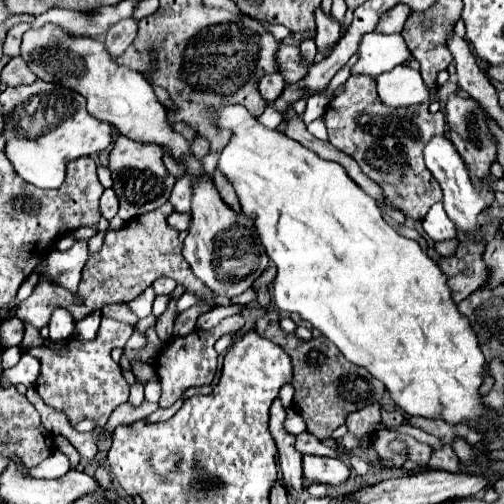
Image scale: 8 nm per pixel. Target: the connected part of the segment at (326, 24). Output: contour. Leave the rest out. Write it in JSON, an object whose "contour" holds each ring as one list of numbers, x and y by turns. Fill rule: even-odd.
{"contour":[[319,6,319,10,315,10,315,20,317,20,317,48,327,48,331,44,335,44,339,40,339,24,333,22,325,12,323,8]]}

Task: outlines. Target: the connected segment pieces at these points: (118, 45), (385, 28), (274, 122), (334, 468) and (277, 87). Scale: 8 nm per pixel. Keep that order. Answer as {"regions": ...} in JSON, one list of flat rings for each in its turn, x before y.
{"regions":[[[133,16,131,18,125,18,123,22,117,22,115,26,111,26,111,30,107,30,107,50,113,58,119,58,125,48,135,40,135,34,137,34,137,22]],[[403,4,393,6,393,8,387,10,387,12,383,14,383,18,379,20,377,32,381,32,381,34,395,34,395,32,401,32,401,28,403,28,403,24,405,24,409,12,411,12,409,6,403,6]],[[267,106,267,110,263,112,263,116,259,116,259,122,261,122,265,128,277,128,277,126,283,122,283,116,281,116,273,106]],[[303,456,303,478,321,484,343,484,349,478,349,468,339,458]],[[267,74,267,76,263,76,261,82,259,82,261,96,263,96,269,104,273,104,273,100,281,96,283,88,285,88,285,82,283,82,283,76,281,76,281,74]]]}

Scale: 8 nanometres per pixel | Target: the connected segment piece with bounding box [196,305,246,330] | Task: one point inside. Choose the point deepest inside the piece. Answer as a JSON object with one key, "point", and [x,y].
{"point":[208,320]}

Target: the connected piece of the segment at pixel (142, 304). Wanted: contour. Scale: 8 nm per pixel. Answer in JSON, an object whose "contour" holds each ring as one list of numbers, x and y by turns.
{"contour":[[147,288,141,296,137,296,133,302,129,302,129,308,137,318,145,318,151,314,151,304,155,300,155,292]]}

